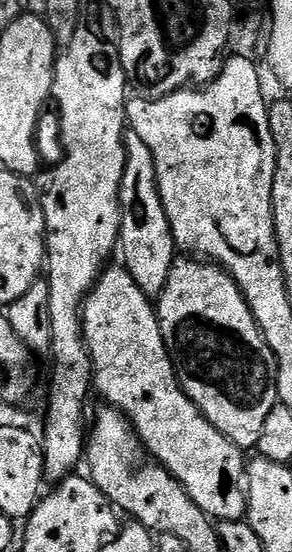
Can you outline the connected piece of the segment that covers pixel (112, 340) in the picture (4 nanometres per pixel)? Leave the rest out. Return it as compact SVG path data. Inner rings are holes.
M123 266L106 267L97 284L85 299L83 319L85 341L93 359L93 388L105 399L104 403L116 406L129 417L129 423L141 437L148 455L170 472L187 490L187 494L214 521L245 520L247 516L247 460L242 449L233 444L205 415L189 401L189 395L181 388L173 359L163 342L161 323L157 320L154 301L131 278Z

